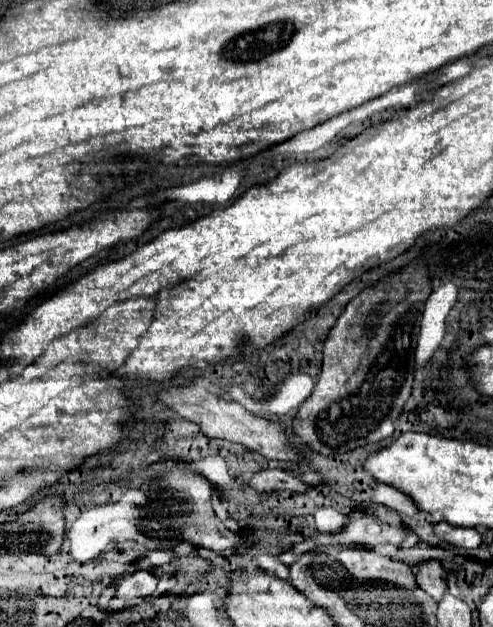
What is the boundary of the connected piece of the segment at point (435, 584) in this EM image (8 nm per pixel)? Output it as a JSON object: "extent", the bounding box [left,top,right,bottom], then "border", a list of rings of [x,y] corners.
{"extent":[416,562,448,602],"border":[[[424,562],[424,564],[418,564],[418,576],[416,576],[416,580],[418,580],[418,584],[436,602],[448,592],[446,578],[448,578],[448,572],[446,572],[446,568],[440,562]]]}

